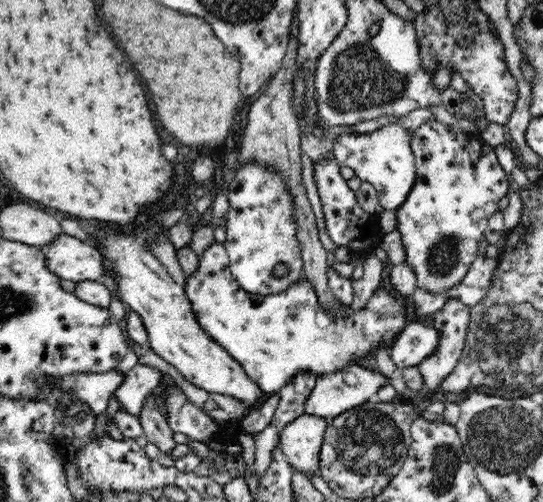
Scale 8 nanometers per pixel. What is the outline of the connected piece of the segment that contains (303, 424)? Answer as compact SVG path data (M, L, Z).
M303 414L285 426L280 436L280 447L292 470L299 470L305 476L315 476L319 473L319 454L327 425L325 418Z

